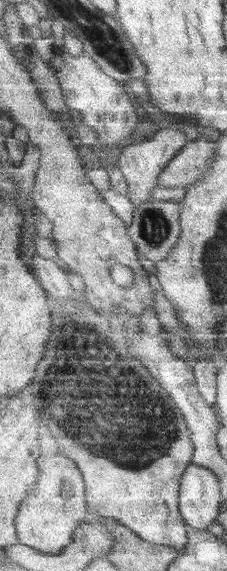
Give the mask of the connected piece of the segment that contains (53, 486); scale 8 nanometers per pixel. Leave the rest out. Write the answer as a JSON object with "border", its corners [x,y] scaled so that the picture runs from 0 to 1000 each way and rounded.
{"border":[[[207,797],[172,804],[172,821],[189,832],[172,832],[154,860],[101,877],[101,888],[84,891],[84,944],[189,968],[260,972],[304,951],[322,951],[330,930],[383,905],[379,842],[366,842],[366,830],[330,807],[295,804],[286,797]]]}

